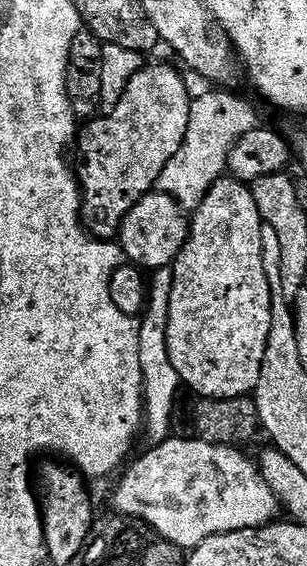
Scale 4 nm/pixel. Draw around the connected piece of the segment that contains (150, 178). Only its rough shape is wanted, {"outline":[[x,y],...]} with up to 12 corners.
{"outline":[[145,65],[79,131],[80,217],[97,240],[182,148],[190,93]]}

